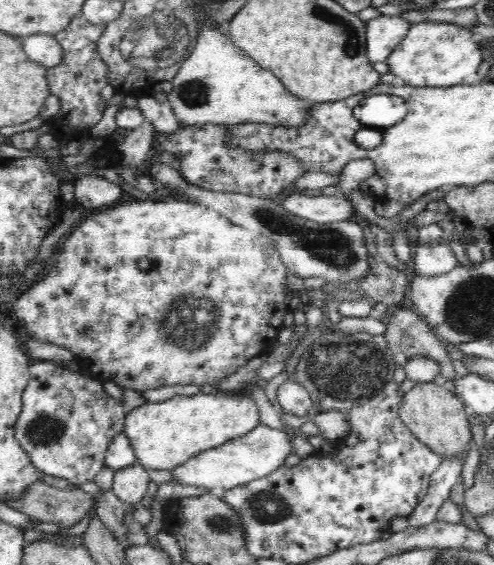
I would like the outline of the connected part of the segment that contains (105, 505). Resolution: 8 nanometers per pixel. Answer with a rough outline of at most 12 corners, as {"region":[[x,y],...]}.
{"region":[[111,489],[95,496],[94,515],[123,548],[128,507]]}

